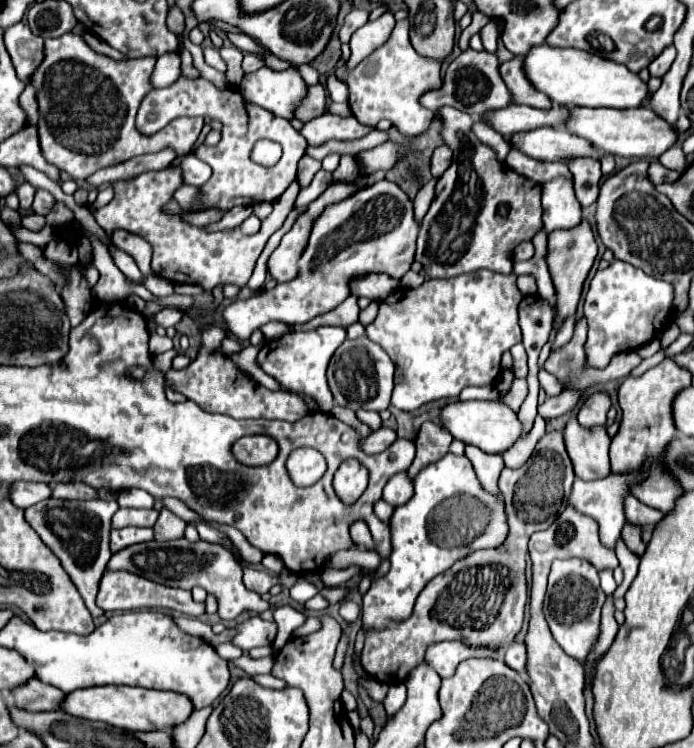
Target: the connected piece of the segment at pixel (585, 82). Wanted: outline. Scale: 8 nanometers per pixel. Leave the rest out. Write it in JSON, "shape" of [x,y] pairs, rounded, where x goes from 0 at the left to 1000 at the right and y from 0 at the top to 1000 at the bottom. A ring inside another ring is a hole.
{"shape":[[[793,60],[767,63],[755,76],[755,92],[767,114],[807,140],[914,146],[939,132],[934,111],[928,111],[919,98],[908,98],[908,92],[899,92],[899,87],[836,66],[804,66]]]}

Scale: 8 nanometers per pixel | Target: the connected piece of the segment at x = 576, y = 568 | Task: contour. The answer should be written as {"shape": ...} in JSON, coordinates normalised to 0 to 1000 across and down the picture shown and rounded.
{"shape":[[[833,745],[816,747],[816,750],[798,750],[790,771],[784,822],[798,854],[821,878],[841,884],[841,878],[853,868],[862,852],[865,814],[870,803],[873,803],[873,795],[865,787],[862,763],[850,750],[839,750]]]}

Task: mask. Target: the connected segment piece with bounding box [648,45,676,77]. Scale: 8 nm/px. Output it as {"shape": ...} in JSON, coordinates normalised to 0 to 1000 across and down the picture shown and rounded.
{"shape":[[[965,60],[965,63],[960,63],[937,87],[934,87],[934,92],[937,92],[937,100],[945,100],[945,103],[954,103],[963,92],[965,92],[965,87],[968,87],[968,82],[971,82],[971,76],[974,76],[974,66],[971,66],[971,60]]]}

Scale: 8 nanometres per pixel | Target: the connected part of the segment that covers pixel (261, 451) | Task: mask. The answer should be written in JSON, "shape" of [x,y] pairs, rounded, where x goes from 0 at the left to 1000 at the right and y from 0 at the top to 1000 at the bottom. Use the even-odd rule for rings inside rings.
{"shape":[[[360,582],[343,587],[334,606],[349,622],[386,622],[401,608],[401,592],[386,582]]]}

